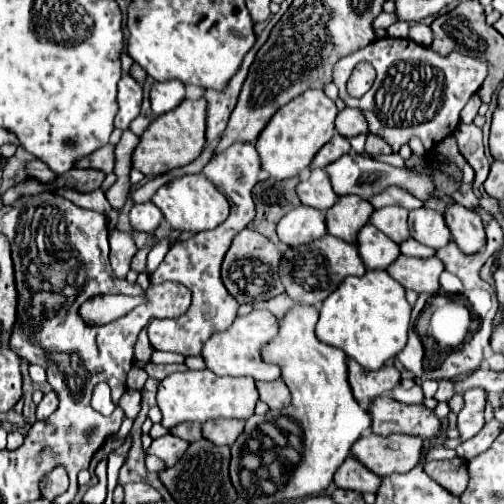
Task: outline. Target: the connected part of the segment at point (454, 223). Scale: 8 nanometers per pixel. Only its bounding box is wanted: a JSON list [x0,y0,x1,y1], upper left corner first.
[444,203,486,253]

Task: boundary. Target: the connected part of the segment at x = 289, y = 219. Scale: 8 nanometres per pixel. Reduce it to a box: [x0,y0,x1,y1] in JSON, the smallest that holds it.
[278,205,326,245]

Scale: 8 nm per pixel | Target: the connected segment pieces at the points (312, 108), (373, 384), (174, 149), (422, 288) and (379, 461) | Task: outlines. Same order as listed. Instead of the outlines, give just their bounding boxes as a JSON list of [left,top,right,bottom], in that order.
[[254,89,338,179],[348,359,400,405],[132,99,206,175],[388,255,444,293],[350,433,422,477]]

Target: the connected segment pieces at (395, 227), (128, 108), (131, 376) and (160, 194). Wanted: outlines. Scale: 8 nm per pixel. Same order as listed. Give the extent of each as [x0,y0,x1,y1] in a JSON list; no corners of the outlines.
[[370,205,410,243],[114,75,142,129],[128,365,148,391],[152,173,230,233]]

